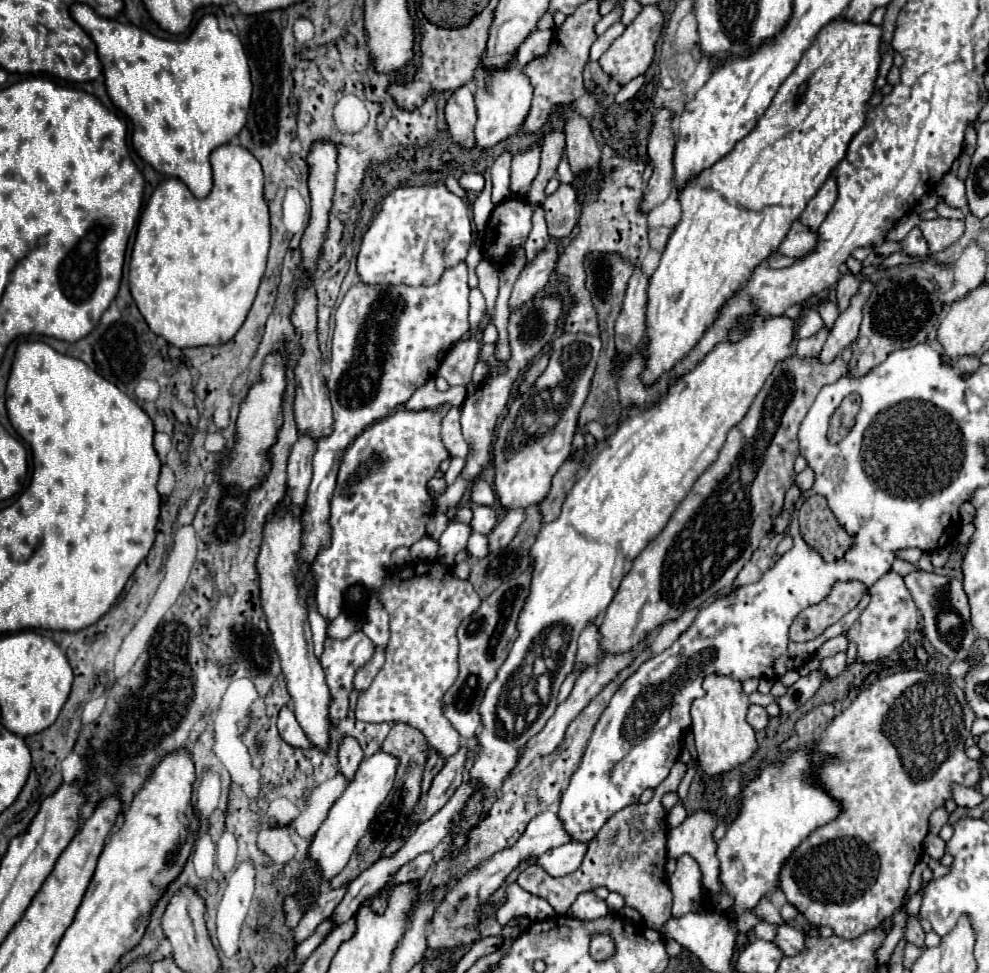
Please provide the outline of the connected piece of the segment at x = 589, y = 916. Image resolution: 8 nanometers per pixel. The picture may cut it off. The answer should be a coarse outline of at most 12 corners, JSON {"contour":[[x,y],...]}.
{"contour":[[584,892],[570,906],[568,916],[598,920],[608,906],[594,892]]}

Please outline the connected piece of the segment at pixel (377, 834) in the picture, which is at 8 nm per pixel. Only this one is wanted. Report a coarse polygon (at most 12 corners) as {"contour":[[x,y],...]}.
{"contour":[[396,722],[382,748],[400,758],[394,786],[348,864],[352,882],[402,836],[420,800],[428,740]]}

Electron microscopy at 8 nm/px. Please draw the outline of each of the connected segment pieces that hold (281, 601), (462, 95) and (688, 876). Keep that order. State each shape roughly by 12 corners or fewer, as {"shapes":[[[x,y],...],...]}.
{"shapes":[[[300,520],[264,526],[262,608],[304,734],[330,748],[330,692],[294,570]],[[470,86],[446,102],[450,138],[474,148],[476,104]],[[688,854],[670,876],[672,916],[694,912],[702,896],[700,868]]]}

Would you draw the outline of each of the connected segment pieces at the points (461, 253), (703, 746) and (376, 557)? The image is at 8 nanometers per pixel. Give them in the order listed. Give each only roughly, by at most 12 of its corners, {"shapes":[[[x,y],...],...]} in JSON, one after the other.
{"shapes":[[[442,184],[396,188],[364,234],[366,284],[434,284],[472,244]],[[708,676],[692,704],[698,766],[714,778],[758,750],[740,682]],[[398,408],[344,452],[332,546],[314,562],[324,620],[353,582],[426,534],[450,456],[438,410]]]}

